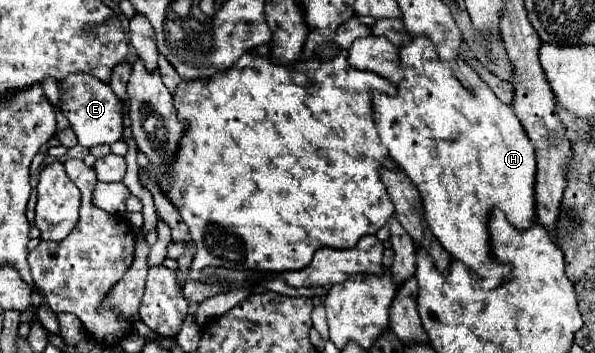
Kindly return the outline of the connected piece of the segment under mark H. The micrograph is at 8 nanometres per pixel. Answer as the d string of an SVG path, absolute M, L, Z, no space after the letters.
M411 39L399 49L403 81L397 87L397 97L375 93L375 123L383 145L389 149L393 161L405 171L417 187L423 201L423 215L443 245L445 251L457 261L463 261L483 281L483 289L495 289L511 279L511 265L499 263L491 255L487 217L493 207L499 207L517 231L527 231L535 221L535 149L517 115L511 107L501 103L489 85L469 69L473 91L465 89L453 65L439 61L435 45L427 39Z

